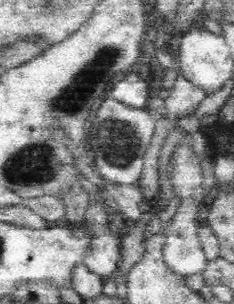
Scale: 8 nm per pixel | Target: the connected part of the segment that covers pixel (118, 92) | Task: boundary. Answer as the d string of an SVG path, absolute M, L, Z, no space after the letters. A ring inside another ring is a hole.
M134 68L111 84L108 96L128 107L143 108L147 100L148 80L142 69Z

